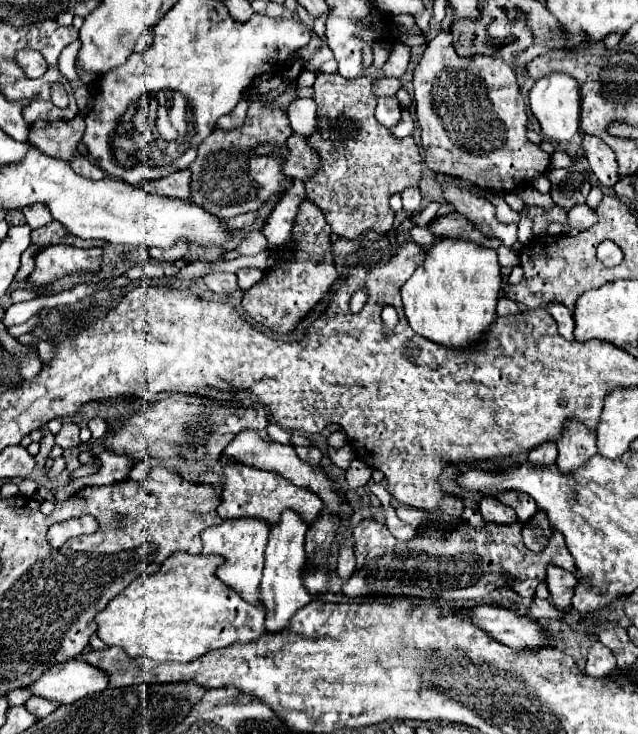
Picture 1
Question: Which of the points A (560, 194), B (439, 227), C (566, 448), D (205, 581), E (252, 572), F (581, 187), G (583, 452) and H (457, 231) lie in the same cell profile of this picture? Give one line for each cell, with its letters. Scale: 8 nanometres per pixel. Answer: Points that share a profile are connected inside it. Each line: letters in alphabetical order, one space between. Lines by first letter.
A F
B H
C G
D
E

